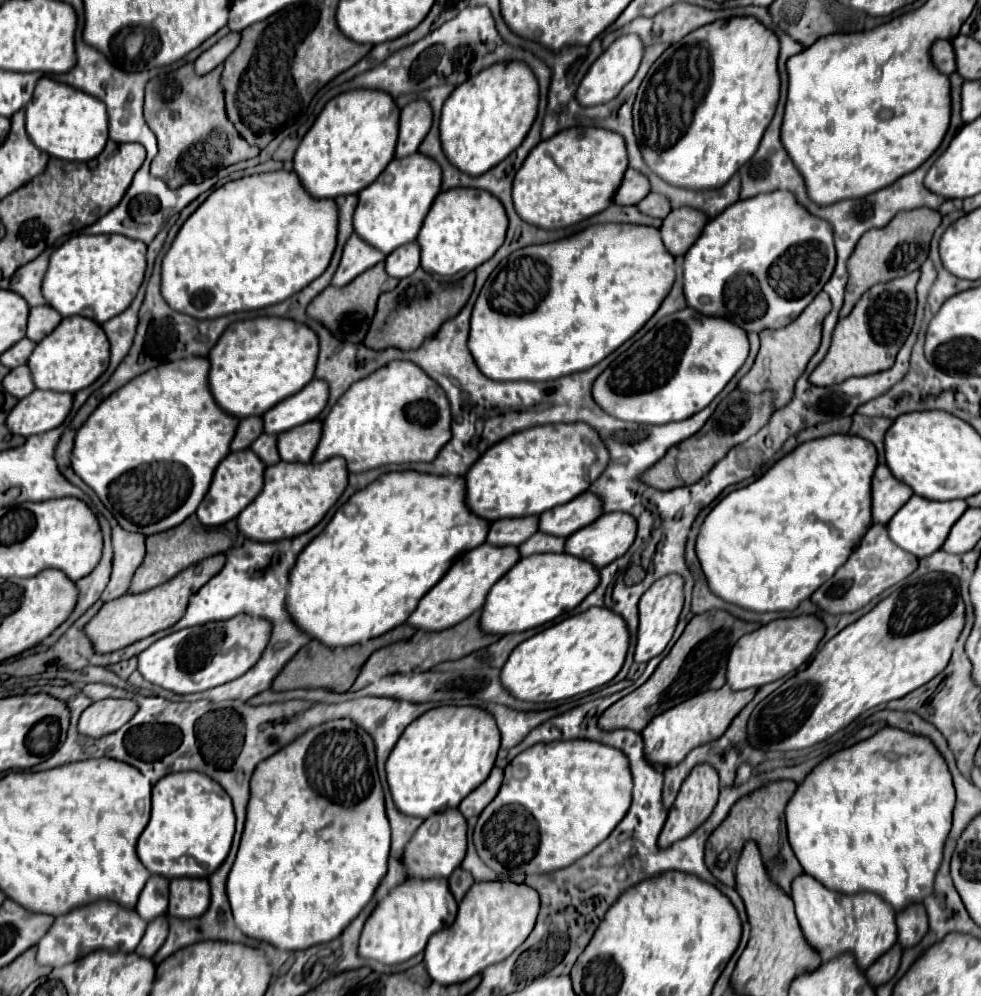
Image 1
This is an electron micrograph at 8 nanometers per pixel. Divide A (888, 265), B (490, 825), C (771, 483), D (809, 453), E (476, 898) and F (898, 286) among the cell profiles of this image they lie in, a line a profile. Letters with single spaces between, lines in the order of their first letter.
A
B
C D
E
F

